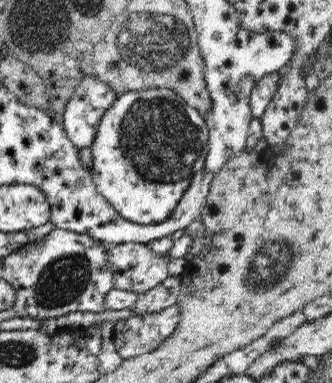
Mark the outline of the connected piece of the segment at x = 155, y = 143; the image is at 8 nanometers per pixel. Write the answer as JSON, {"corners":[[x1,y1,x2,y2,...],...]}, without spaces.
{"corners":[[153,88,119,94,101,118,90,147,92,180,124,219,140,225,167,221,195,171,204,166,208,133,203,115,173,90]]}

